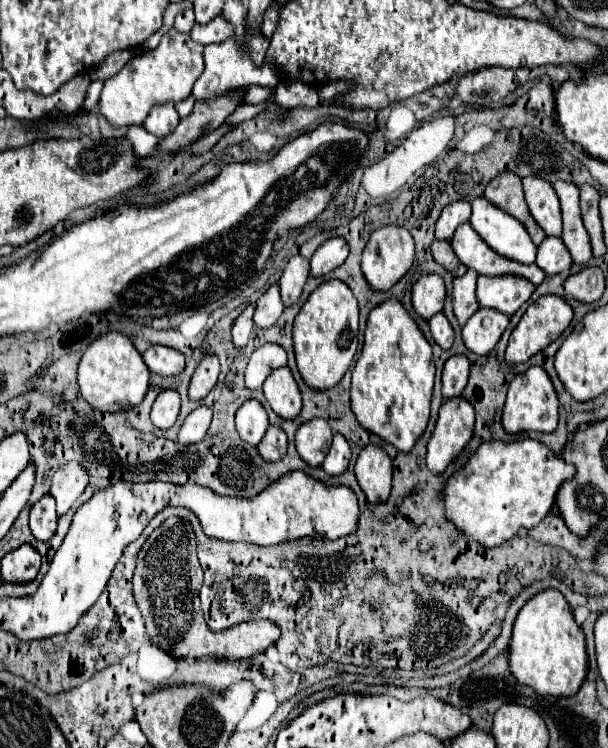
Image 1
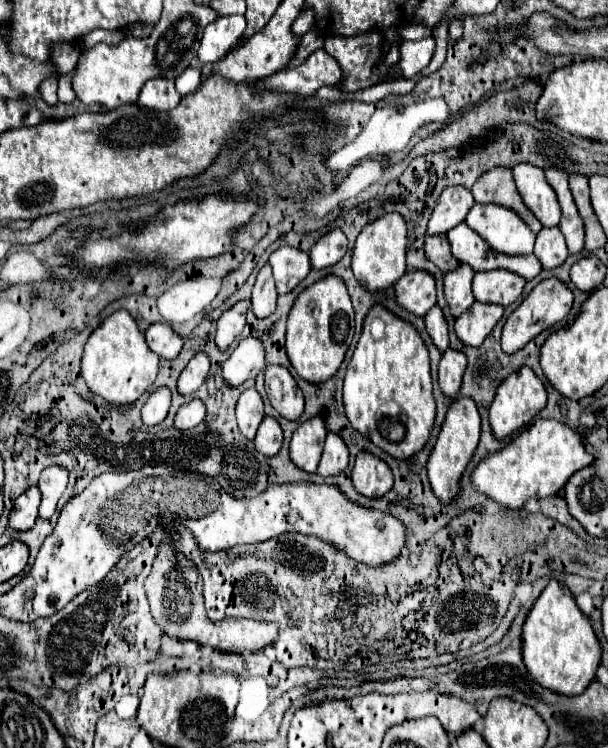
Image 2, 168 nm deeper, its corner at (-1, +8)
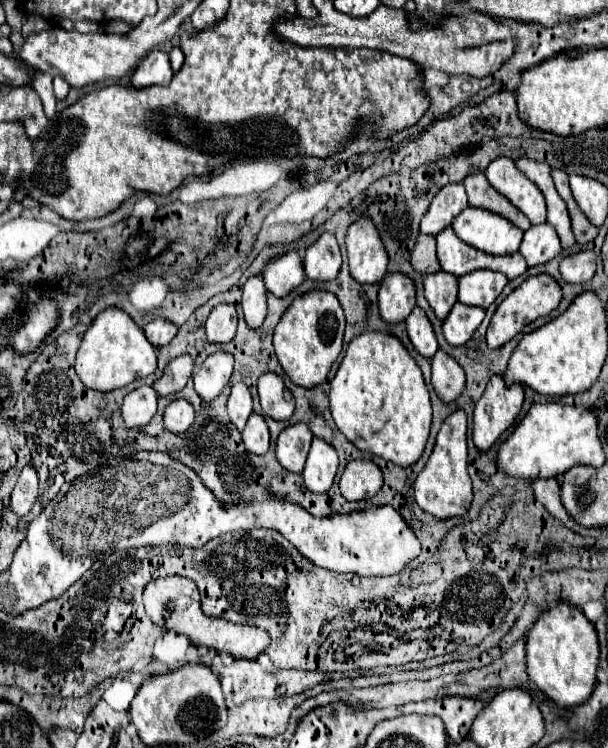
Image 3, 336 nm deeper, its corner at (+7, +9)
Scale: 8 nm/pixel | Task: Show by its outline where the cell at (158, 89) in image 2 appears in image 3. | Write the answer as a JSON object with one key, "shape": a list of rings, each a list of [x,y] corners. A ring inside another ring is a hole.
{"shape":[[[151,51],[143,63],[135,69],[131,75],[131,85],[133,87],[149,87],[153,83],[167,85],[173,77],[173,69],[169,65],[169,55],[165,51]]]}

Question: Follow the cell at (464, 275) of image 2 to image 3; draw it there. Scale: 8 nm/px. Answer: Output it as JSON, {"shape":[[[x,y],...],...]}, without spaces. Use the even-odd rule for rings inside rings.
{"shape":[[[445,271],[425,275],[423,291],[435,317],[443,321],[457,301],[457,277],[447,275]]]}

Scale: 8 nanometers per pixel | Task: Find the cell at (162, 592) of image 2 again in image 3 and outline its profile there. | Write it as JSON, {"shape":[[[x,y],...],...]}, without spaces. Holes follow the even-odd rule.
{"shape":[[[175,575],[169,579],[151,581],[143,591],[143,601],[145,601],[147,615],[153,619],[155,625],[175,631],[175,633],[181,633],[181,635],[187,635],[189,641],[195,645],[223,651],[223,653],[229,653],[237,659],[255,659],[257,655],[261,655],[269,647],[269,635],[263,629],[249,627],[249,625],[237,625],[237,623],[229,623],[225,619],[203,615],[201,603],[199,603],[199,589],[187,577]]]}

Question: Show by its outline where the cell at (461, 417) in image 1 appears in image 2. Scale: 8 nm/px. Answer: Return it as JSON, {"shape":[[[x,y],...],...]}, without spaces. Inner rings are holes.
{"shape":[[[457,398],[451,402],[445,422],[441,426],[441,432],[437,436],[437,442],[435,442],[429,462],[427,462],[429,482],[433,486],[435,496],[441,498],[441,502],[449,502],[457,496],[459,478],[461,478],[465,466],[469,464],[469,460],[477,448],[477,442],[479,442],[479,426],[481,426],[481,418],[479,418],[479,412],[477,412],[477,406],[473,400]]]}

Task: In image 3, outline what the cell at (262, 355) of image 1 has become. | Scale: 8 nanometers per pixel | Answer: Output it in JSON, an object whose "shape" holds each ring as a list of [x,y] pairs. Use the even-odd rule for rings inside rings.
{"shape":[[[215,353],[209,355],[199,371],[195,371],[195,391],[203,401],[215,399],[221,389],[229,383],[229,377],[233,373],[233,355],[229,353]]]}

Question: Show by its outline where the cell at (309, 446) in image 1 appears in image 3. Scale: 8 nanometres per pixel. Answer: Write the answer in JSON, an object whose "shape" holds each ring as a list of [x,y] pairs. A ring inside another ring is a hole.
{"shape":[[[295,423],[283,429],[281,435],[277,437],[277,447],[275,447],[277,461],[281,463],[281,467],[291,473],[301,473],[305,467],[311,439],[313,433],[305,423]]]}

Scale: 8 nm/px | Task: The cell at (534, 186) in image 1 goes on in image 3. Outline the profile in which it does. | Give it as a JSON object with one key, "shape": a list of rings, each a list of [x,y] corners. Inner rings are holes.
{"shape":[[[509,157],[493,159],[485,169],[485,177],[503,197],[525,213],[533,225],[545,223],[547,209],[543,193],[515,167]]]}

